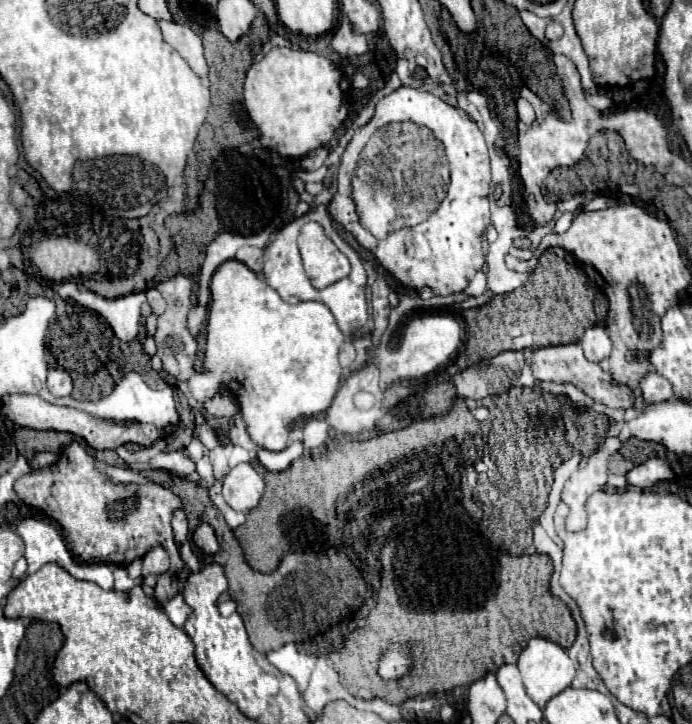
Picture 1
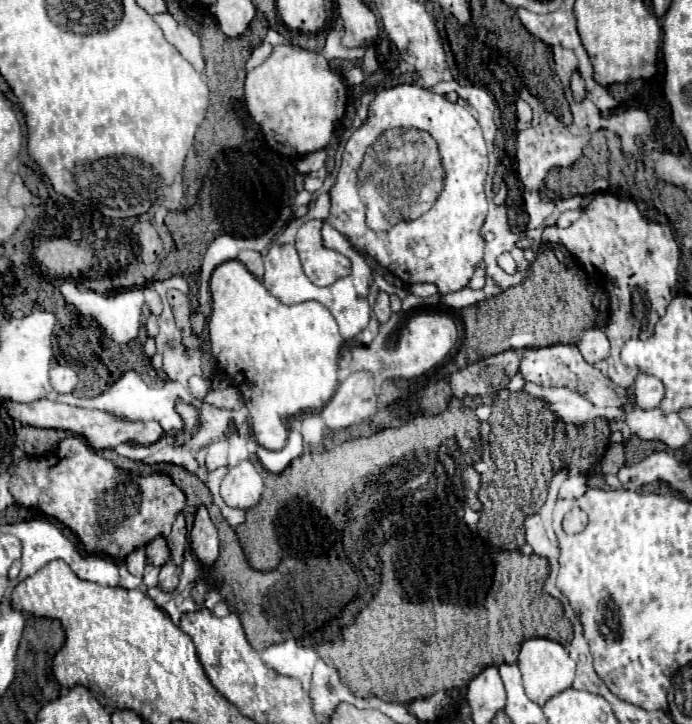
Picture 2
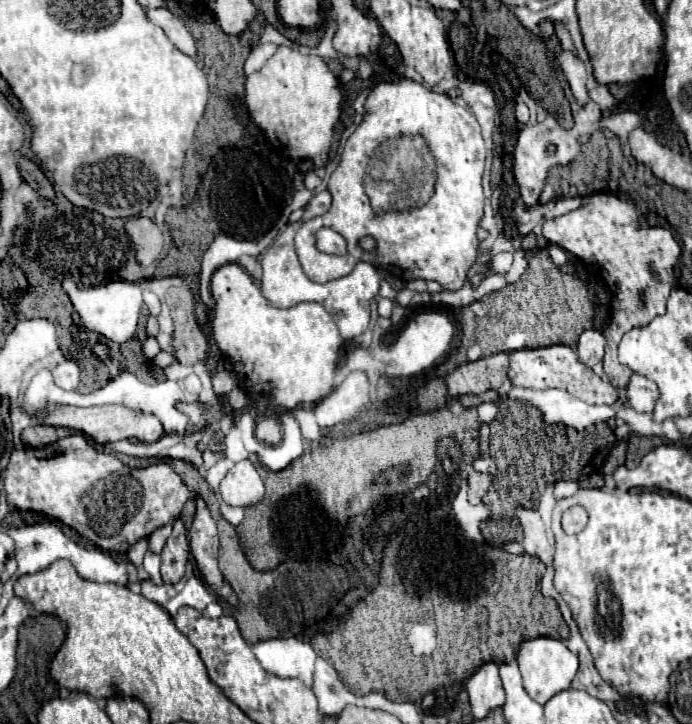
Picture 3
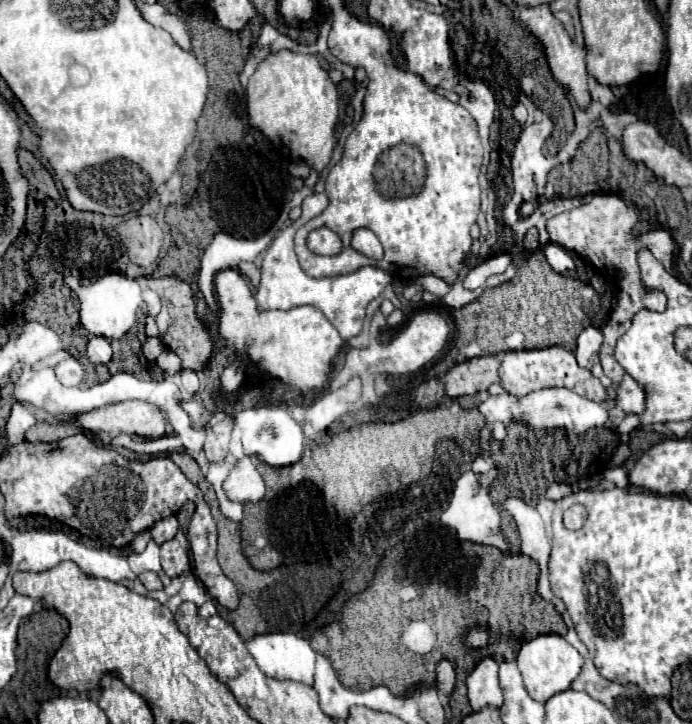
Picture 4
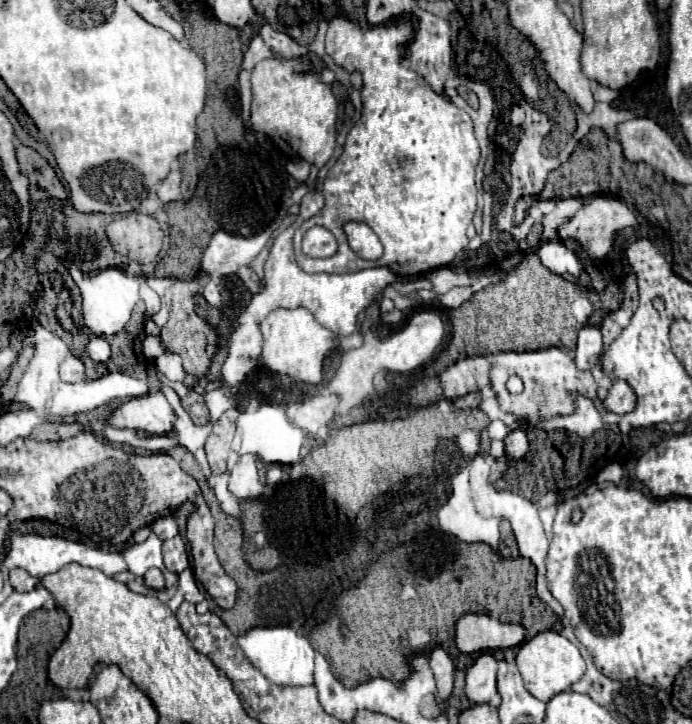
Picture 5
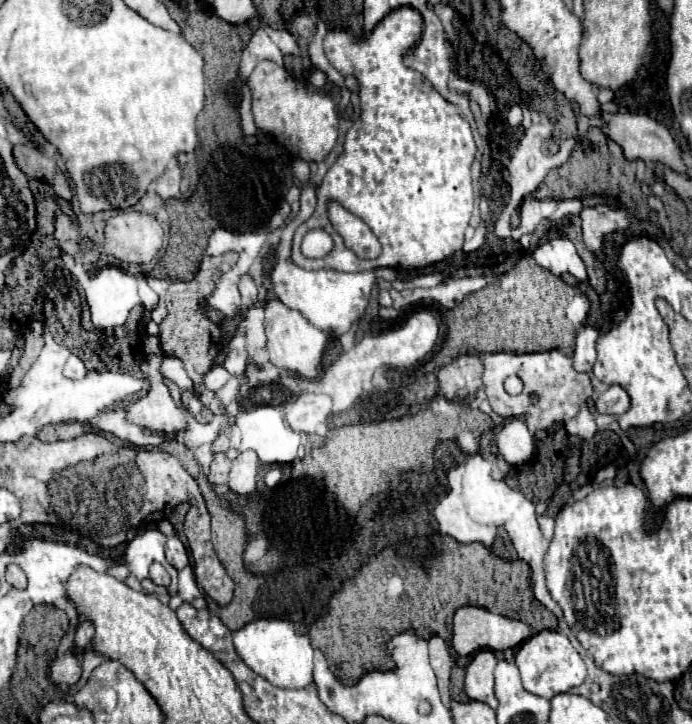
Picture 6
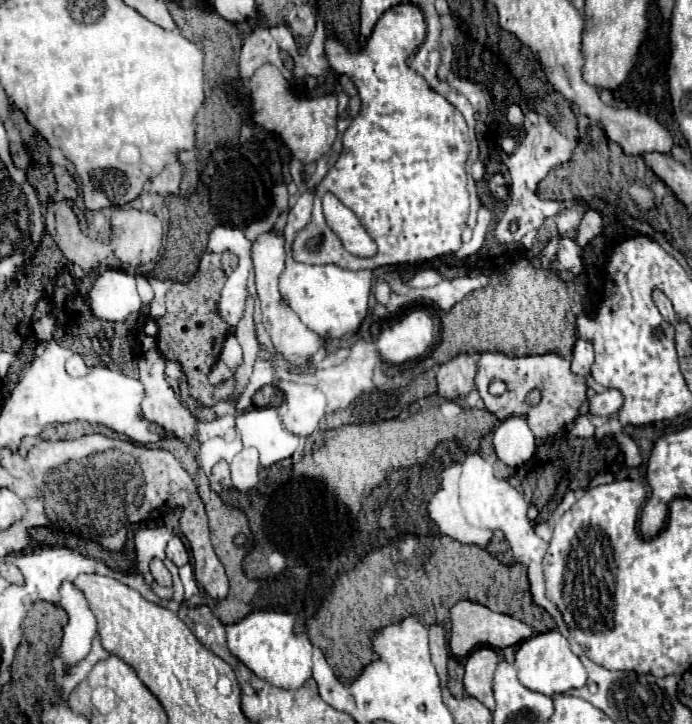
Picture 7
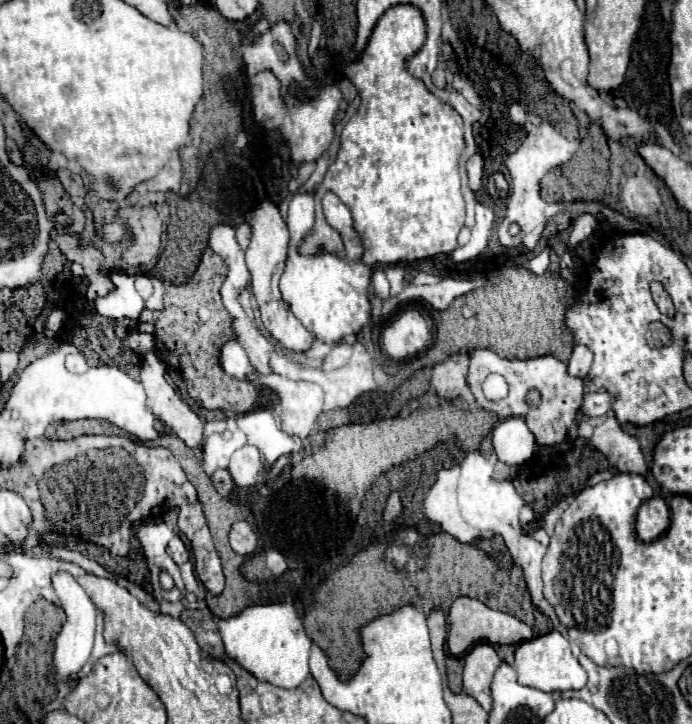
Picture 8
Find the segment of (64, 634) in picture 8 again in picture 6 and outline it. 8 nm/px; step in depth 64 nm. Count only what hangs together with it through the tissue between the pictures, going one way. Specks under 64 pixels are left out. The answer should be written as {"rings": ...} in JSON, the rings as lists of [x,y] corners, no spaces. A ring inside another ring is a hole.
{"rings":[[[80,622],[74,626],[74,634],[72,634],[72,646],[80,652],[80,650],[86,650],[90,646],[90,640],[94,636],[94,628],[90,622]]]}

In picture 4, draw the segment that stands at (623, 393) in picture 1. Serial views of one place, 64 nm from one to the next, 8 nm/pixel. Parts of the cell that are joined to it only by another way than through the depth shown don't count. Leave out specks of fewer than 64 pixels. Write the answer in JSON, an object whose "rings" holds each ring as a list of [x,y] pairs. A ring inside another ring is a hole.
{"rings":[[[550,346],[550,348],[544,348],[544,350],[518,350],[518,352],[502,354],[500,384],[508,392],[518,394],[518,396],[522,396],[526,392],[532,392],[532,390],[540,390],[540,388],[560,386],[560,388],[574,390],[576,394],[580,394],[584,398],[590,398],[594,402],[608,400],[608,392],[602,386],[602,382],[588,368],[580,368],[574,352],[570,352],[562,346]]]}

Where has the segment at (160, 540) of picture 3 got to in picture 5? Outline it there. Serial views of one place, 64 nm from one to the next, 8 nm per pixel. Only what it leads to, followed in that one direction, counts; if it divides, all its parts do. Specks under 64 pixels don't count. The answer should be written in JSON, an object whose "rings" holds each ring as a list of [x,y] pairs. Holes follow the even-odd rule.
{"rings":[[[166,516],[166,518],[156,520],[150,528],[152,528],[152,532],[154,532],[160,540],[164,540],[164,538],[174,538],[174,536],[178,534],[178,526],[176,526],[176,520],[174,520],[172,516]]]}

